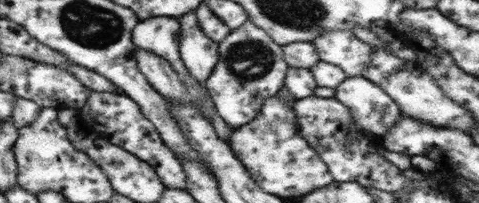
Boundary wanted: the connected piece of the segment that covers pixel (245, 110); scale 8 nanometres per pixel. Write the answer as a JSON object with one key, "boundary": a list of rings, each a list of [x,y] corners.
{"boundary":[[[247,21],[218,44],[219,61],[204,83],[210,93],[217,113],[229,127],[245,127],[259,113],[267,98],[275,96],[284,87],[284,79],[289,69],[283,59],[282,46],[266,31]]]}

